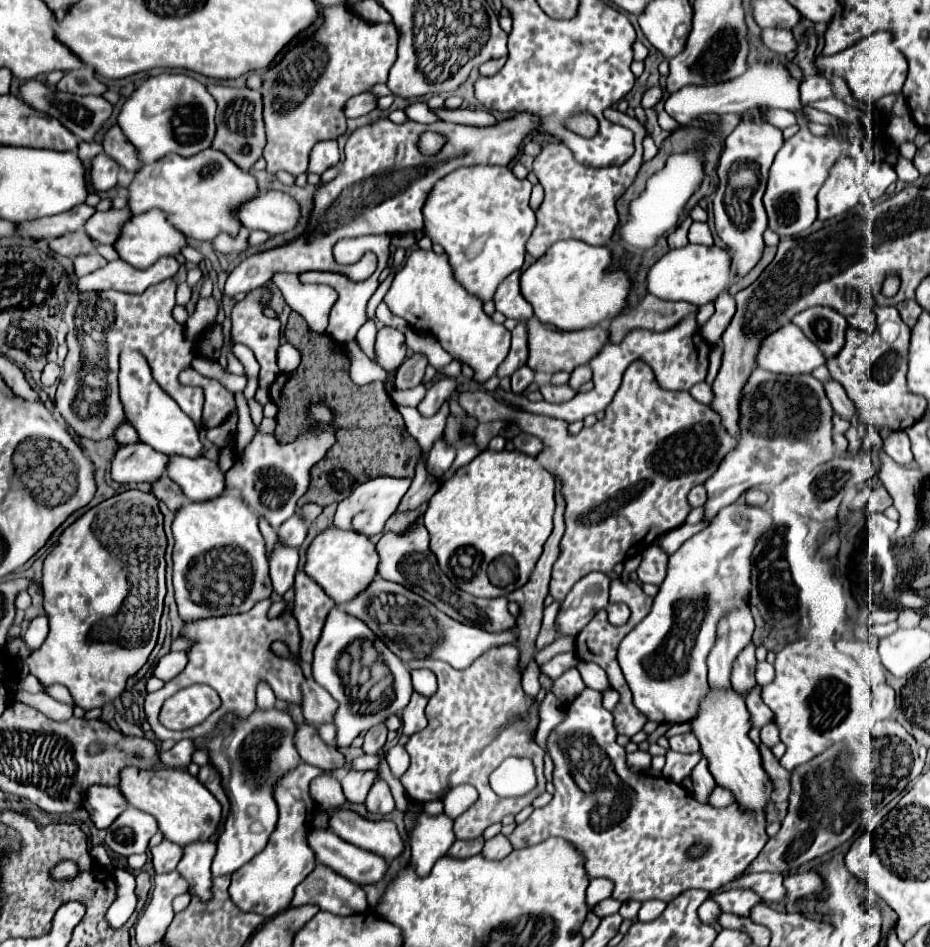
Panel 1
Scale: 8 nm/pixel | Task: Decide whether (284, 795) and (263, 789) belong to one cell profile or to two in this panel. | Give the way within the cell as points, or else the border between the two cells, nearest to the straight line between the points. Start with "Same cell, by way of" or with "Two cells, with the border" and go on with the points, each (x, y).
Two cells, with the border (265, 847), (278, 821), (278, 807), (273, 797), (273, 789), (276, 786), (276, 782), (282, 776), (285, 776), (285, 773), (292, 772), (302, 762)

